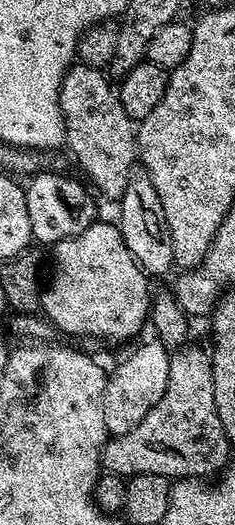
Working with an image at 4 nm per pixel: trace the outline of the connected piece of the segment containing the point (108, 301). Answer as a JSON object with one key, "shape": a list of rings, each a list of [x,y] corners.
{"shape":[[[97,219],[81,235],[55,242],[53,252],[55,270],[41,293],[41,313],[54,328],[56,325],[71,337],[127,341],[148,324],[152,298],[147,293],[149,277],[129,255],[118,224]]]}

